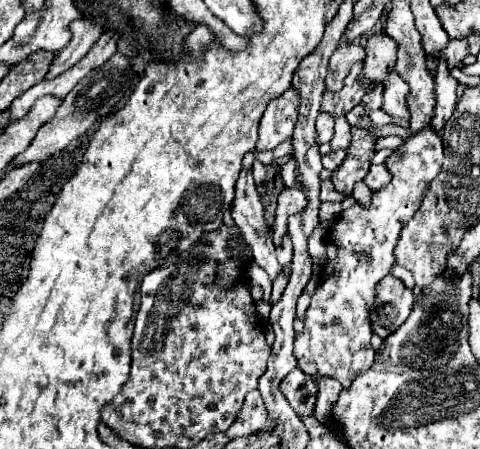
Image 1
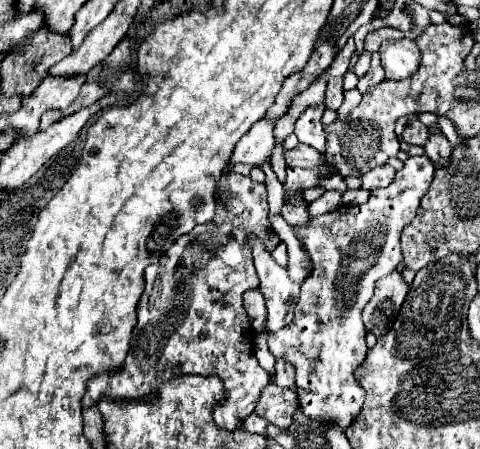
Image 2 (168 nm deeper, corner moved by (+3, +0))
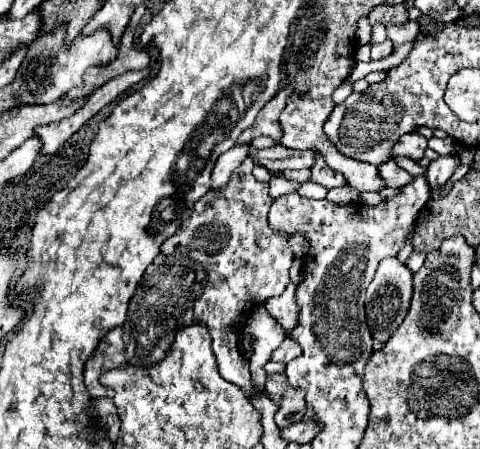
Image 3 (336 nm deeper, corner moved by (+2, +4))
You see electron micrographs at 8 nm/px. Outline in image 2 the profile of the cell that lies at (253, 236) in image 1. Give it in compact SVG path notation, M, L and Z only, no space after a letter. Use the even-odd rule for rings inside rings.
M251 234L249 244L253 248L253 260L257 276L261 280L259 290L263 292L267 302L267 328L271 332L277 332L283 326L287 326L295 316L299 286L291 282L287 270L273 260L261 238Z

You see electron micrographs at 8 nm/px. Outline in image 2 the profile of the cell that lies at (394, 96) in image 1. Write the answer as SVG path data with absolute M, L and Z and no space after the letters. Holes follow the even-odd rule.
M387 40L379 48L381 64L387 80L405 80L409 78L421 60L421 52L413 40Z

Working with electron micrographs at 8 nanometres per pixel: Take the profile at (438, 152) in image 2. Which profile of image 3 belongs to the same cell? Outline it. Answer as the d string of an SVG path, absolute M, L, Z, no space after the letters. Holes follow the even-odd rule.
M456 154L438 156L436 160L432 160L430 166L428 166L428 170L426 170L426 180L430 184L430 190L442 188L458 166L460 166L460 158Z

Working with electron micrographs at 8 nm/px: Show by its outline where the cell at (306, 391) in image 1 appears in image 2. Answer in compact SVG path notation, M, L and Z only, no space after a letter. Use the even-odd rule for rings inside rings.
M277 360L275 364L275 382L281 386L281 388L291 388L295 390L295 376L293 376L293 366L287 364L285 360Z

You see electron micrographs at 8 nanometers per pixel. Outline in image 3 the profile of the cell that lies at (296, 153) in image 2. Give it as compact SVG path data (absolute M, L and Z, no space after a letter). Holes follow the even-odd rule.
M282 144L266 148L266 150L256 150L254 146L250 146L248 154L252 158L256 158L258 164L268 168L270 172L292 170L292 168L312 168L314 166L314 154L312 152L286 148Z

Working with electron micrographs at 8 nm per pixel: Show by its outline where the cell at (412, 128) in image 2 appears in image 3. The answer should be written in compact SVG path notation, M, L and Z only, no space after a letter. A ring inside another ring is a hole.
M412 132L410 136L402 136L402 140L394 144L390 158L410 158L412 162L420 162L424 158L426 148L428 148L428 140L422 134Z

